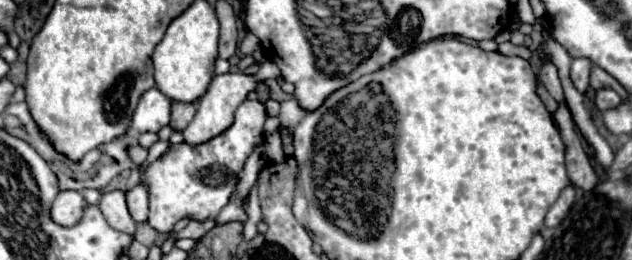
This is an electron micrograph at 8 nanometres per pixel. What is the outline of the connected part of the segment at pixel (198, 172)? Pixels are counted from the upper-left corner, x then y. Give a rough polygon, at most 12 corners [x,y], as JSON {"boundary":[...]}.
{"boundary":[[264,105],[200,145],[170,145],[144,171],[148,223],[216,217],[262,141]]}

